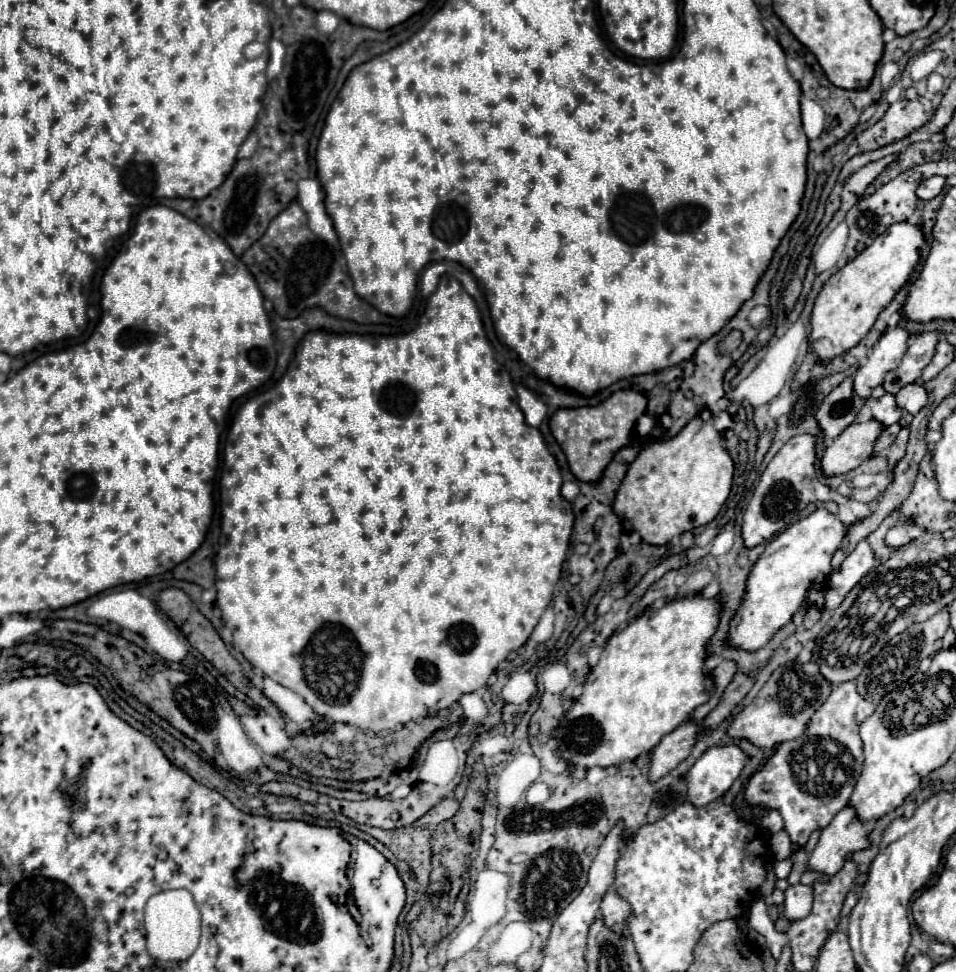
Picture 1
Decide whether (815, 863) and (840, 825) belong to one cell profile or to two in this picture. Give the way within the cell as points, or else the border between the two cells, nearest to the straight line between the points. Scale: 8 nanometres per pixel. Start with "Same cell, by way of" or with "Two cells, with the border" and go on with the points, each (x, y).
Same cell, by way of (831, 843)

